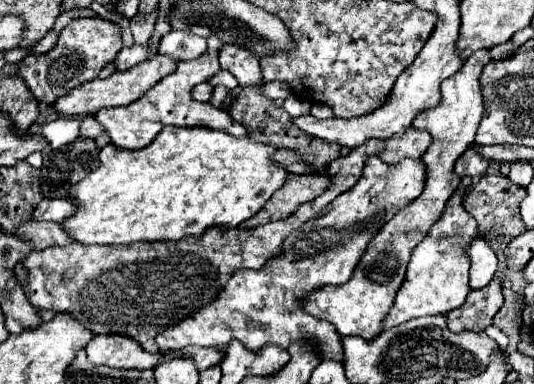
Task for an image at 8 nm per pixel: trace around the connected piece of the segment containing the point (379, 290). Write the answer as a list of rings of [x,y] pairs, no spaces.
[[[490,50],[474,52],[456,74],[452,74],[442,82],[440,102],[420,112],[414,118],[412,126],[418,130],[428,130],[432,136],[432,144],[422,156],[428,168],[424,192],[408,206],[398,210],[398,214],[386,226],[382,226],[382,230],[370,240],[366,252],[362,254],[358,266],[354,268],[352,278],[346,284],[316,288],[302,302],[304,312],[334,324],[340,336],[362,336],[366,340],[372,340],[382,332],[382,326],[380,326],[382,318],[388,314],[394,302],[394,296],[404,282],[404,274],[406,274],[406,266],[410,262],[412,250],[424,240],[428,230],[440,220],[440,216],[446,210],[446,202],[460,186],[460,176],[454,172],[454,162],[468,146],[474,144],[474,136],[484,114],[478,76],[490,60],[494,60],[490,56]]]

